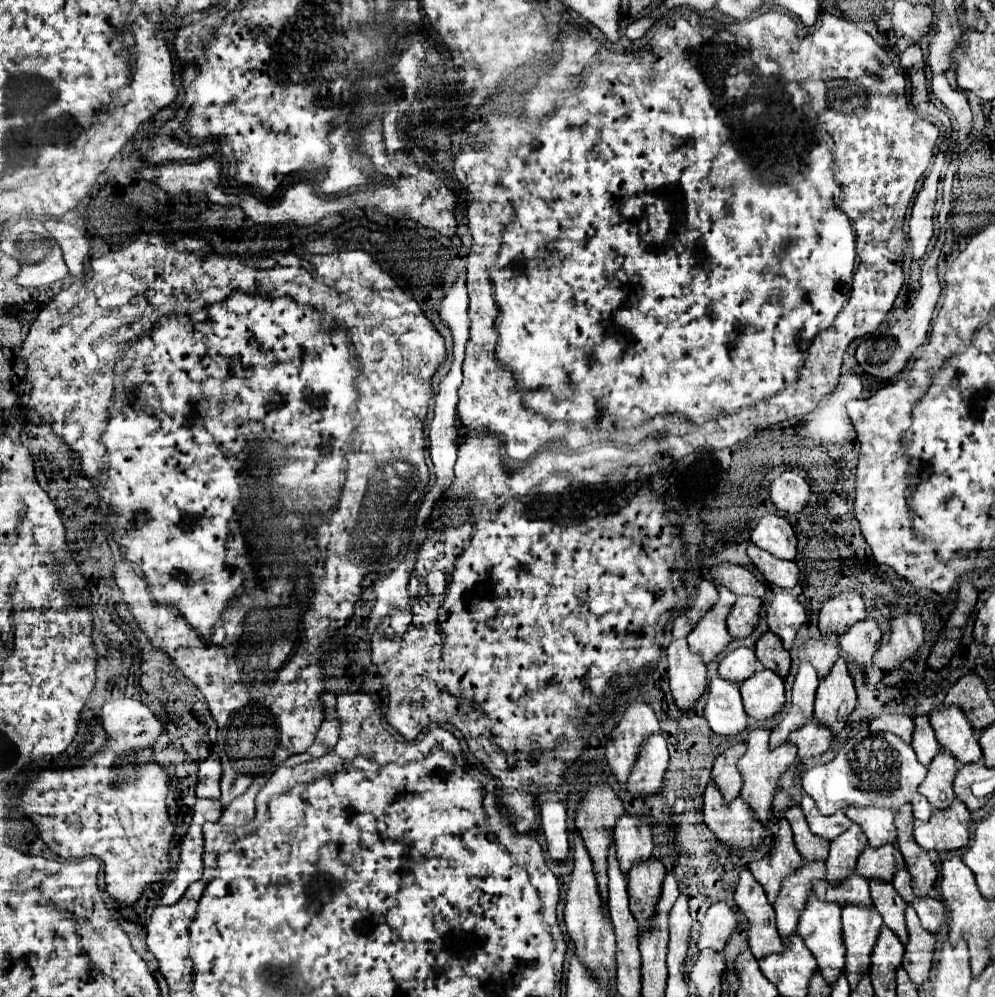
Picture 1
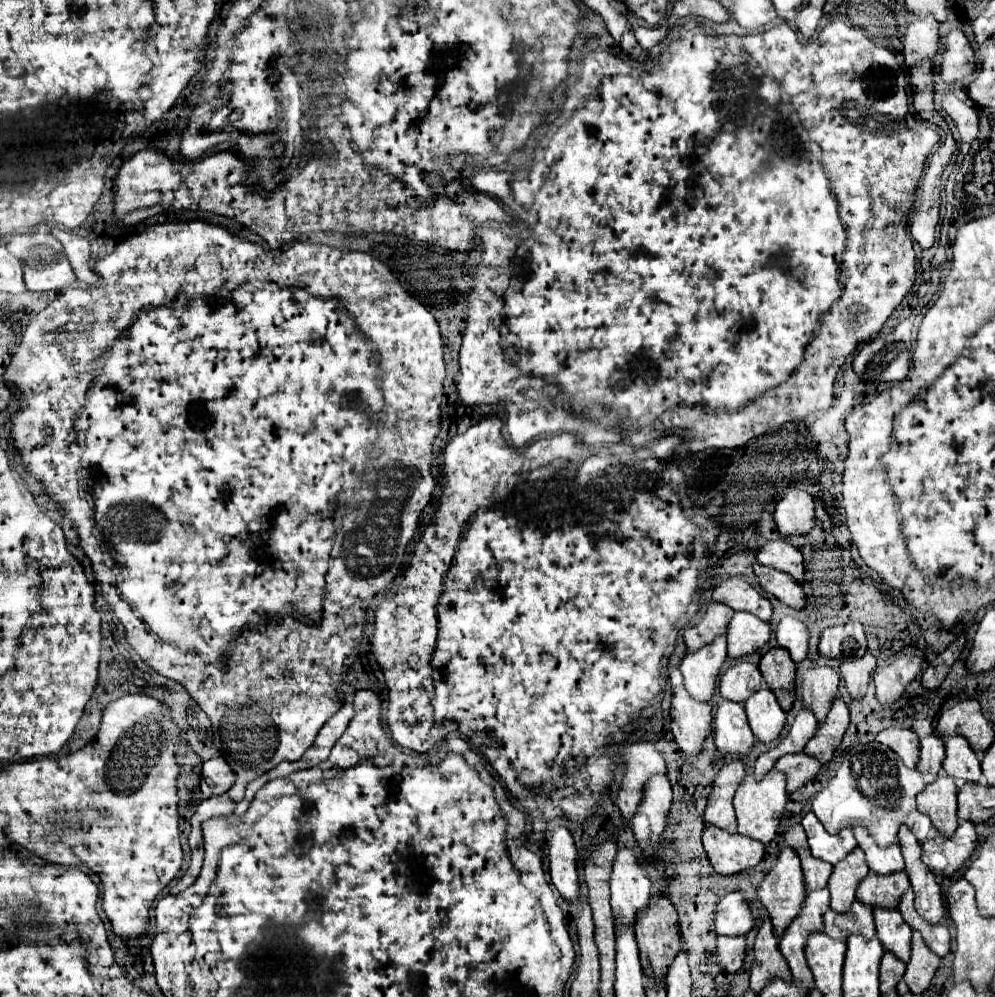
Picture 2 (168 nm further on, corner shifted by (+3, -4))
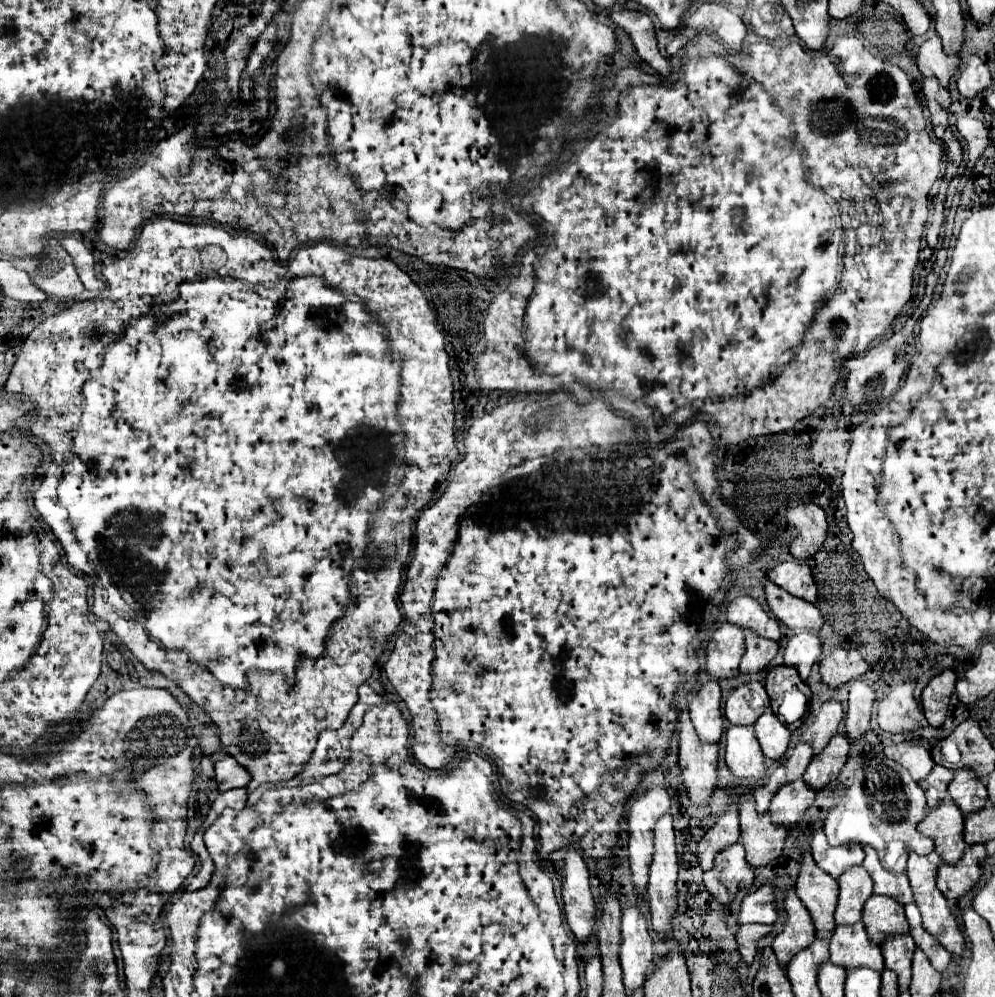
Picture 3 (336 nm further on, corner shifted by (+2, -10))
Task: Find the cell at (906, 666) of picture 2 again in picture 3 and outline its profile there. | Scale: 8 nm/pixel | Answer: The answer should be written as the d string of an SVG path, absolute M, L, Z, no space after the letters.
M899 683L879 703L877 723L883 731L909 733L915 729L925 729L929 725L913 697L913 689L915 683Z

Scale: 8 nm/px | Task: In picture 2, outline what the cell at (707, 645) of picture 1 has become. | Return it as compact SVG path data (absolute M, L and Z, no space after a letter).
M726 633L718 635L712 643L698 651L686 651L680 671L688 693L698 701L710 701L716 685L718 671L726 661Z

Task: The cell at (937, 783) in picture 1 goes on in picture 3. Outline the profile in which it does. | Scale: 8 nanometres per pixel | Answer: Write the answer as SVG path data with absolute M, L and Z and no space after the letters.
M945 799L937 809L931 809L929 815L917 825L919 833L933 839L935 853L945 861L955 865L965 853L963 841L963 815L951 799Z

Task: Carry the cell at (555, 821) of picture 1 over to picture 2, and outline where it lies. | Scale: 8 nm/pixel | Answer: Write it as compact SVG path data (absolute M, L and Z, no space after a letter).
M554 827L548 847L550 877L558 893L566 901L578 899L578 873L576 873L576 847L566 827Z

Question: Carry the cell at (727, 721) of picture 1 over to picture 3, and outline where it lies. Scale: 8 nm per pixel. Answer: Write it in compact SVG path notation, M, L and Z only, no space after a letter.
M731 725L725 733L725 761L731 773L739 779L763 779L765 757L759 741L753 735L753 727Z

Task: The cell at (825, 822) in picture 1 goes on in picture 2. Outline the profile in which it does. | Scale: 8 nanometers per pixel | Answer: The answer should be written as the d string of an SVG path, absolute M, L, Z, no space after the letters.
M808 811L804 815L802 827L806 831L812 855L822 859L822 861L828 861L832 865L838 863L840 859L844 859L856 847L856 839L854 839L854 835L852 835L852 831L848 827L842 829L840 833L836 833L836 835L830 835L820 825L820 821L816 819L816 815L812 811Z

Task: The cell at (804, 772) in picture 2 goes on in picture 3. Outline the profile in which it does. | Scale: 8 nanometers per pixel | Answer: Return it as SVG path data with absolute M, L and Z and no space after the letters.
M797 779L795 783L789 783L785 787L781 787L769 807L769 815L771 821L775 821L775 825L791 829L797 823L801 823L803 813L813 805L815 801L815 793L813 789L809 789L803 779Z

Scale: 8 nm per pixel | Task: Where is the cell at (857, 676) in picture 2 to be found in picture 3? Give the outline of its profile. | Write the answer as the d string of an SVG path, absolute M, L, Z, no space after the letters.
M861 679L849 683L849 709L845 715L845 725L851 743L867 733L873 703L875 703L875 691L867 683L863 683Z

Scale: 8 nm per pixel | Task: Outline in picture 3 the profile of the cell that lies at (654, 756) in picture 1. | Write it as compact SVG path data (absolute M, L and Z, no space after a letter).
M667 813L665 817L661 817L657 821L655 827L655 855L653 855L653 863L651 863L651 873L649 873L649 907L651 907L651 923L655 933L665 939L671 935L671 919L677 911L677 851L675 851L675 835L673 835L673 825L671 825L671 815Z

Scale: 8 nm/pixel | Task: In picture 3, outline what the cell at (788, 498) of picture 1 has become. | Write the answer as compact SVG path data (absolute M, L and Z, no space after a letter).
M805 503L789 509L787 521L797 529L797 537L791 543L791 555L795 559L813 557L827 537L825 511L815 503Z

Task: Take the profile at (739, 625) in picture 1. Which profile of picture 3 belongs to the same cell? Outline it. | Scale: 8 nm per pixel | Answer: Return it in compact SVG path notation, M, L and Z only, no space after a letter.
M745 629L745 655L741 659L741 673L759 673L771 659L777 655L779 645L771 639L759 637L753 631Z

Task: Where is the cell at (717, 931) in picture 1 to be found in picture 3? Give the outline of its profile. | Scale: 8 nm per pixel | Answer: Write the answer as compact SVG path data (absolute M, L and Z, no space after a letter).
M763 885L755 893L745 895L741 903L741 913L737 921L743 923L775 923L777 907L775 907L775 885Z

